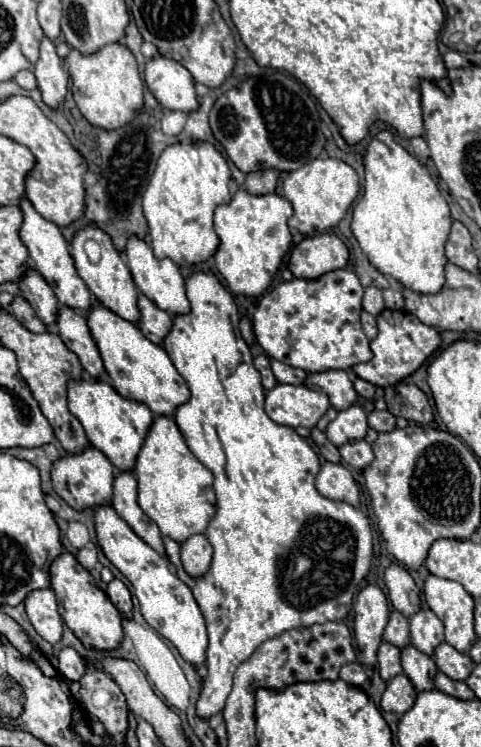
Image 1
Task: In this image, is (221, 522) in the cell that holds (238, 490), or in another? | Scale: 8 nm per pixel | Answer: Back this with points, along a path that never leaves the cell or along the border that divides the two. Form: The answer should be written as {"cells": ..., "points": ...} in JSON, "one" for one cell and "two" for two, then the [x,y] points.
{"cells":"one","points":[[239,510]]}

